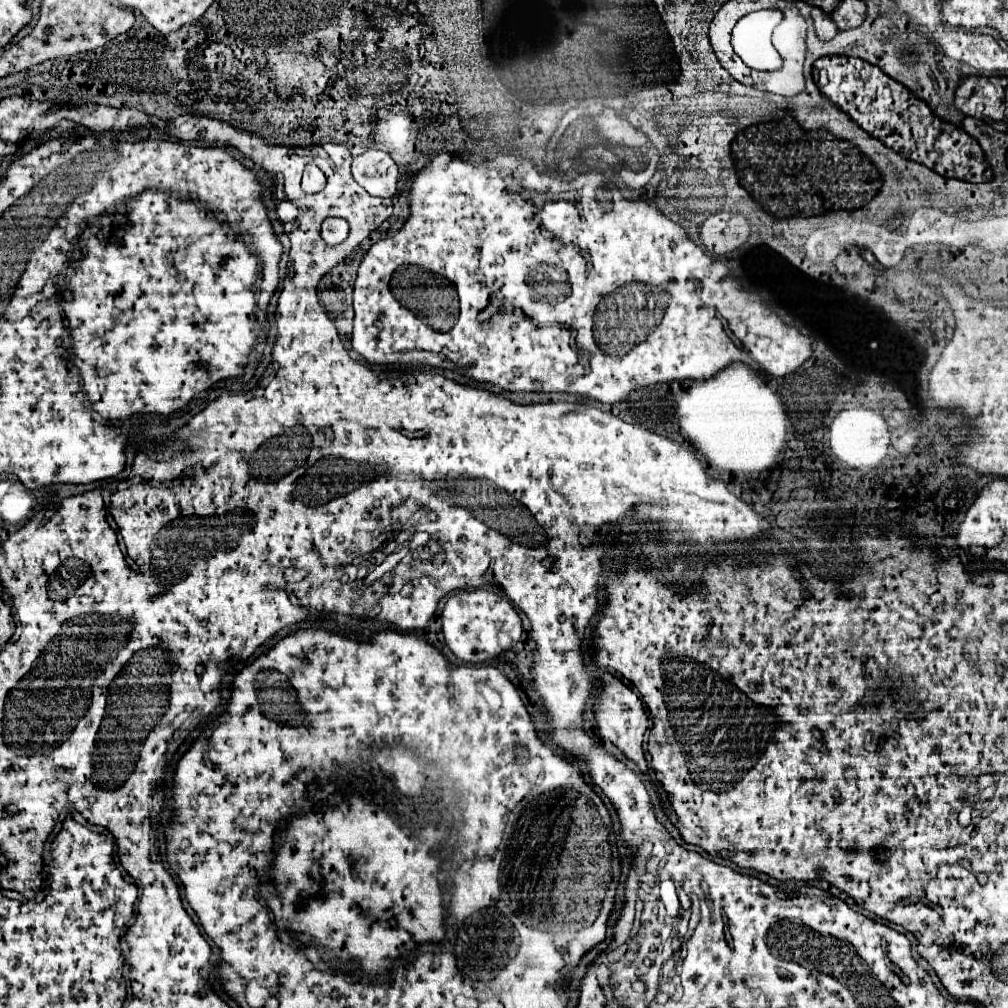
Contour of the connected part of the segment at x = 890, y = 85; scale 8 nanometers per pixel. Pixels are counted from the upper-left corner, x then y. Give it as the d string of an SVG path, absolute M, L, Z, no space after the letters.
M823 56L813 64L813 70L819 70L817 88L827 100L855 120L855 124L861 126L869 136L881 140L887 148L895 150L903 158L925 164L945 178L969 182L987 182L991 178L991 168L987 166L977 140L929 112L929 106L923 100L887 76L881 68L861 58Z

